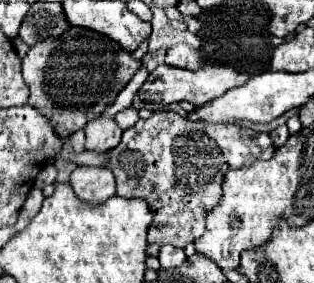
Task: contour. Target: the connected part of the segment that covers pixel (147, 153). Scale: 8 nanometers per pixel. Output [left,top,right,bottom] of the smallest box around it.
[74,111,274,249]

